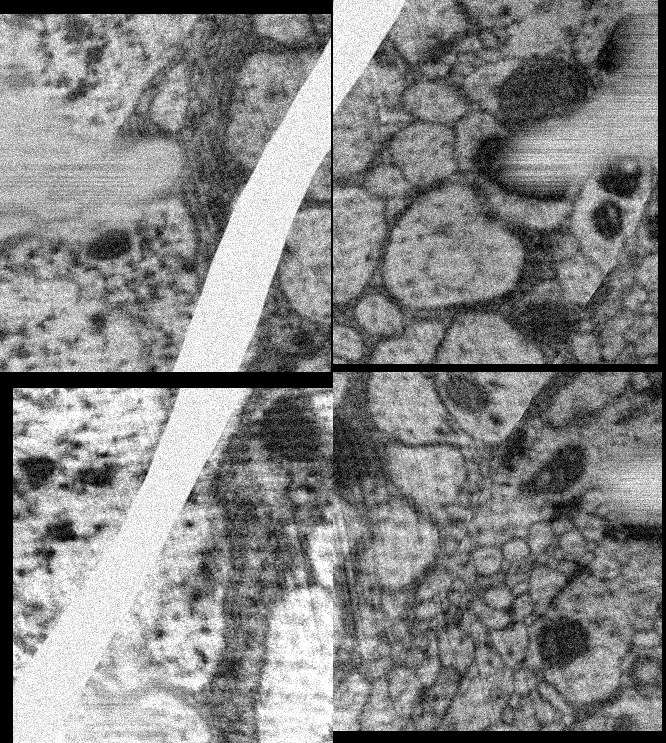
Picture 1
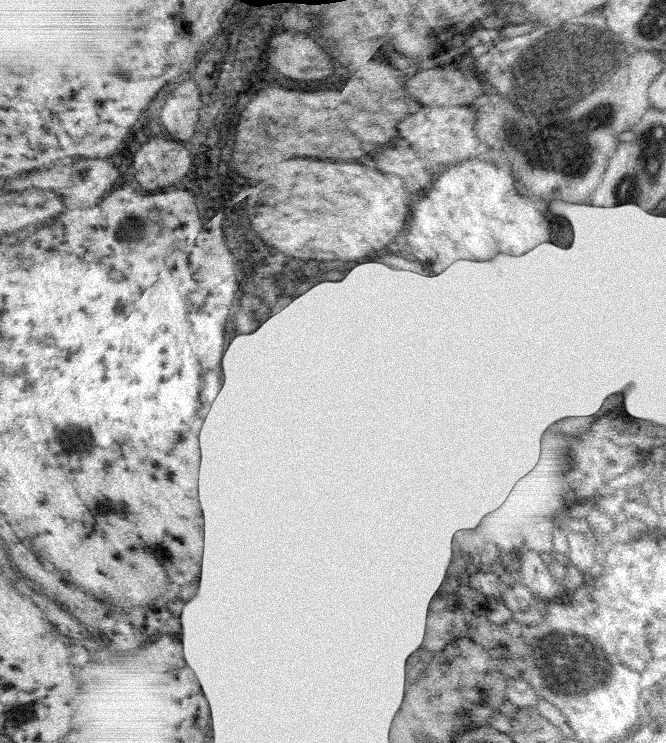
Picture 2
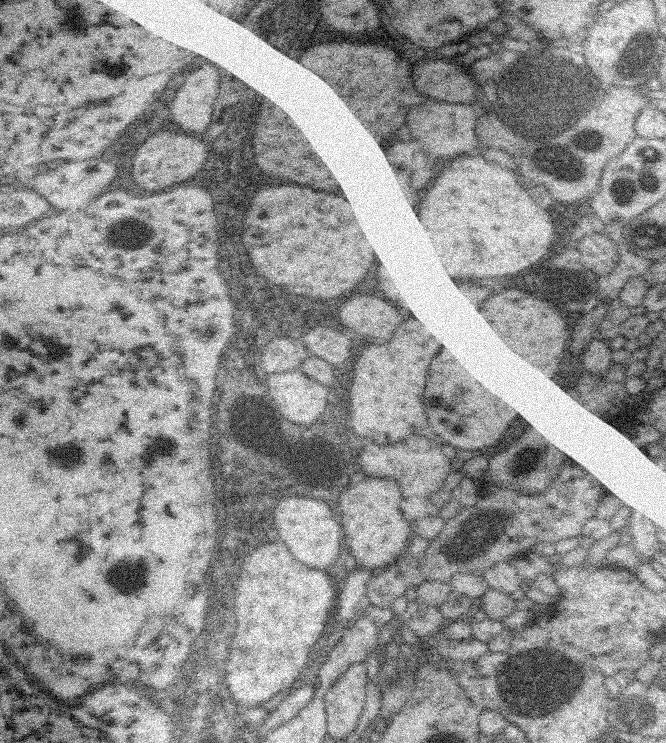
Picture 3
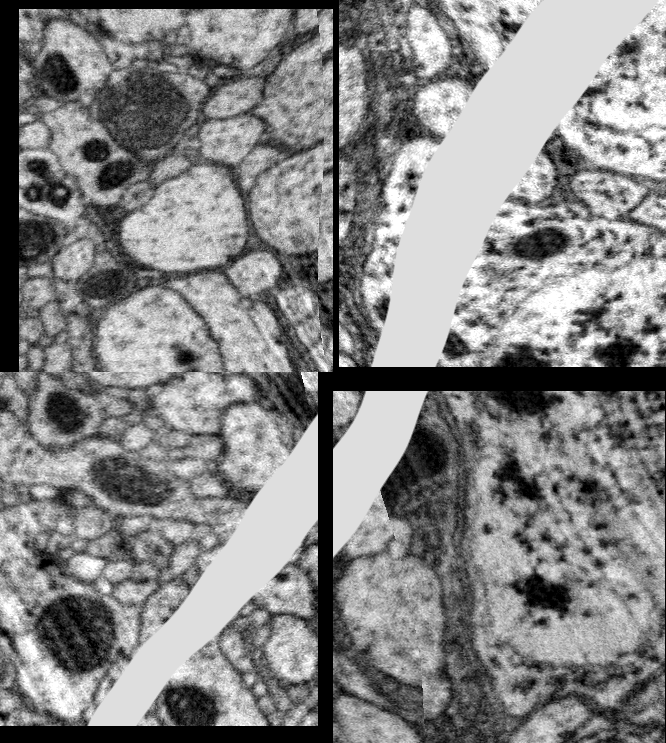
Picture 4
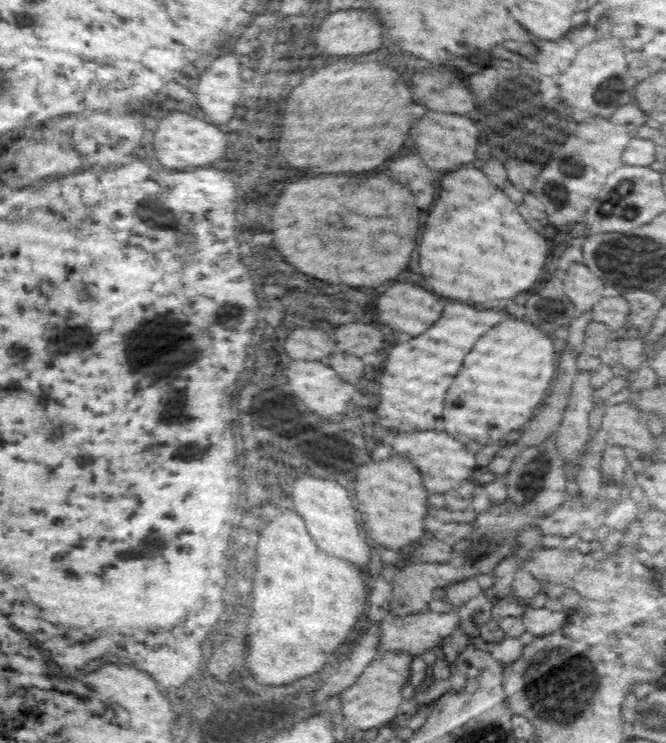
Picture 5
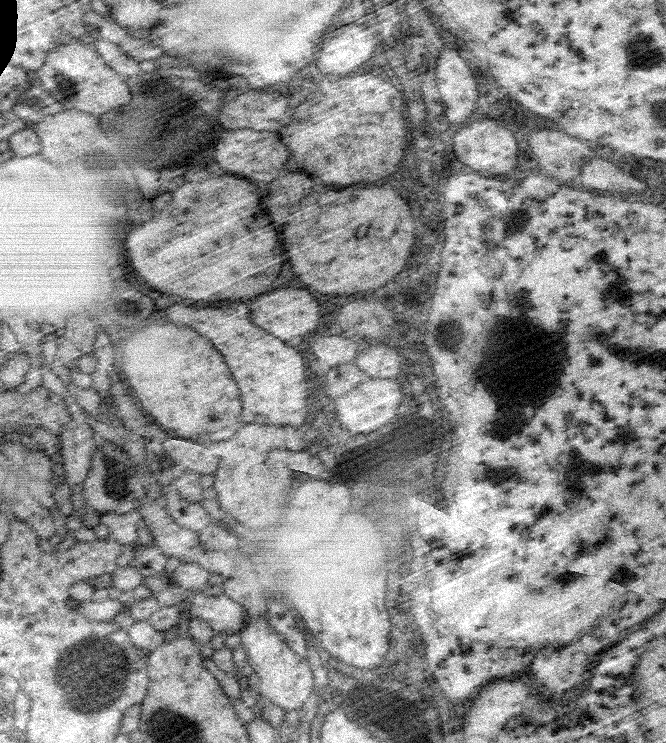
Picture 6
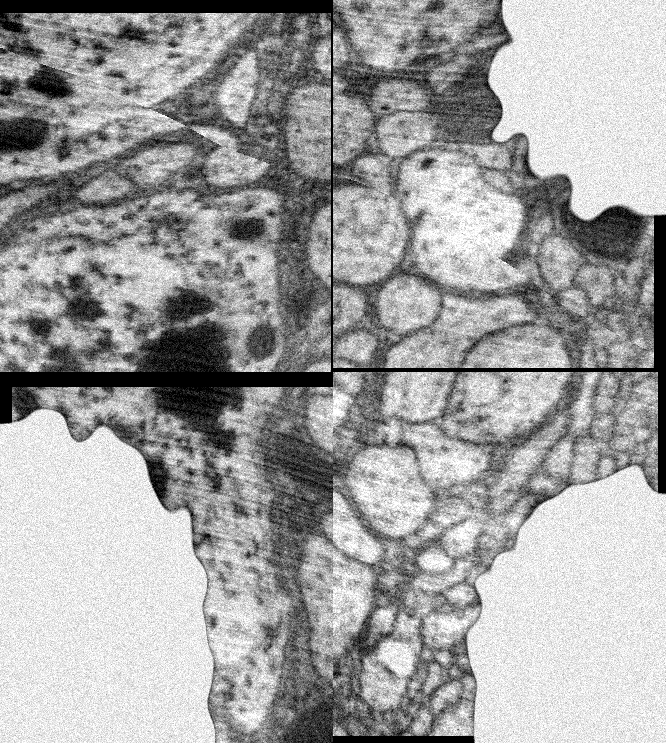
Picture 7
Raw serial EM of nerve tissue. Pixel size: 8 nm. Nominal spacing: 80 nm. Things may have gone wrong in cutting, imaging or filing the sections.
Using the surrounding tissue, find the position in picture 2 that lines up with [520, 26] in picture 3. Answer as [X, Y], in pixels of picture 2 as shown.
[533, 9]

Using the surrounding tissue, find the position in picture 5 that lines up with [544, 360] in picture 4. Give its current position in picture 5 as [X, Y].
[134, 338]

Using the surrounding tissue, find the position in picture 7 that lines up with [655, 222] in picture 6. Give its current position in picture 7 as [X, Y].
[32, 238]

